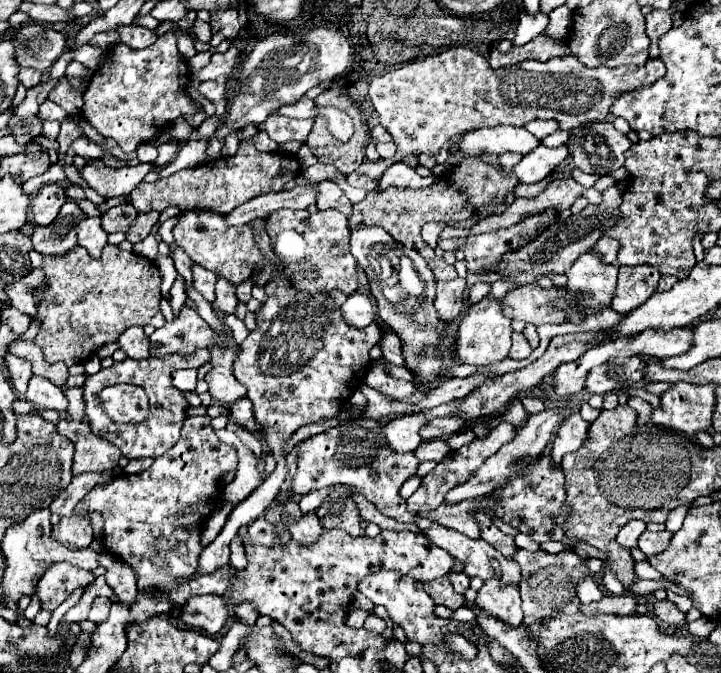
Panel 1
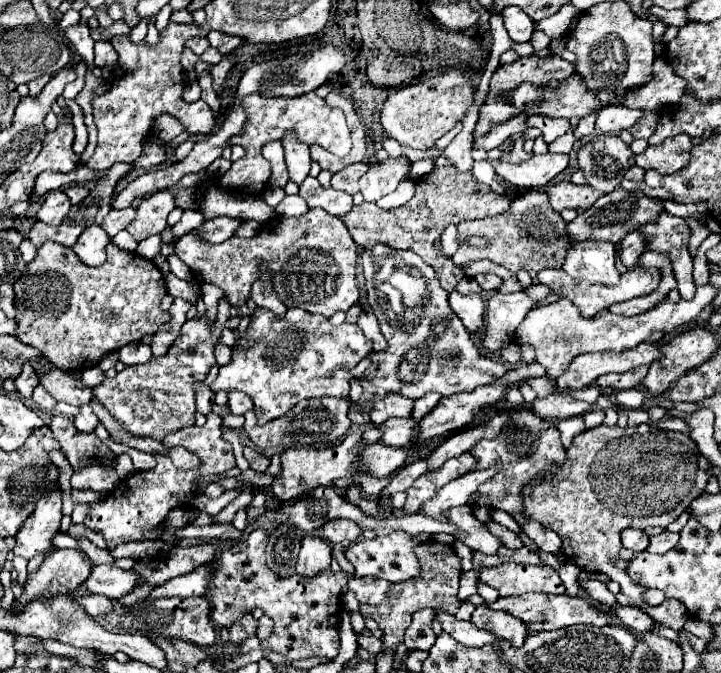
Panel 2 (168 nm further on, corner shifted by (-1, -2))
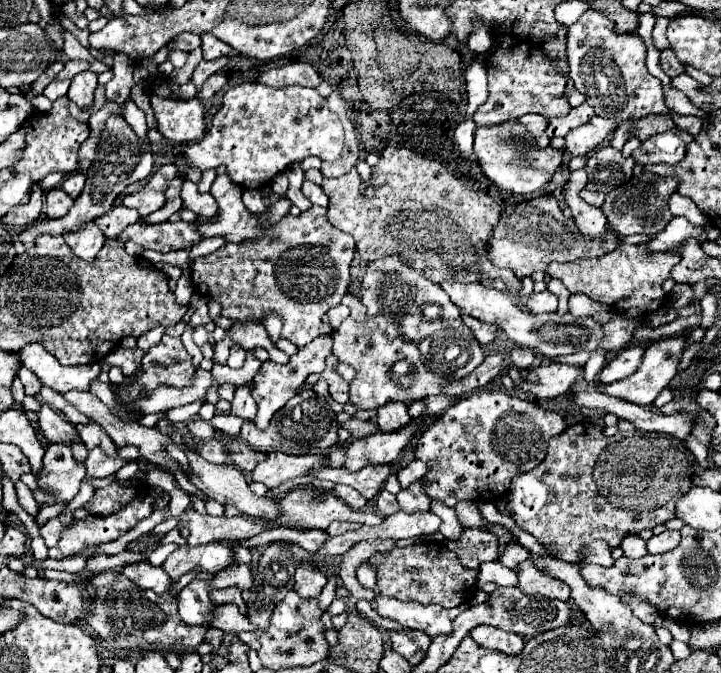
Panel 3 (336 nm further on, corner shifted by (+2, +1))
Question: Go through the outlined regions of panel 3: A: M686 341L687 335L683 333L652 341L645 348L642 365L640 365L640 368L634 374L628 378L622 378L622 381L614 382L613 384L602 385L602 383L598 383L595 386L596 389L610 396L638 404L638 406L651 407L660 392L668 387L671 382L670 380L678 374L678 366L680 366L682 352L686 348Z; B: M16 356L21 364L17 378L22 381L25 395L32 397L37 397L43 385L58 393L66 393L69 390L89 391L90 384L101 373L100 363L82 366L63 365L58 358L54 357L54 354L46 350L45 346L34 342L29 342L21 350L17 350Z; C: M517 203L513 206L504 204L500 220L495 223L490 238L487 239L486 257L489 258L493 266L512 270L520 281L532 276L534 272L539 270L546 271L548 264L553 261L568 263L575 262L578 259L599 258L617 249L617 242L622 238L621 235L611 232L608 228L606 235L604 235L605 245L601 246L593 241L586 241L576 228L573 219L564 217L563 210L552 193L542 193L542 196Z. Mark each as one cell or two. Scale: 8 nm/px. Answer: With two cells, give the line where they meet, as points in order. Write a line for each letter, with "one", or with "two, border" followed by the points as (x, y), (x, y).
A: one
B: two, border (21, 366), (27, 367), (43, 384)
C: one

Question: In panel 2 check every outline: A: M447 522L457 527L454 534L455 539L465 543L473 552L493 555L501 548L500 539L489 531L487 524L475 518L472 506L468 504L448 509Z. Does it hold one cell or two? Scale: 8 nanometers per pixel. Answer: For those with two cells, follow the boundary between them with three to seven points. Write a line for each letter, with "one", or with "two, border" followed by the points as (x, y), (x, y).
A: one

